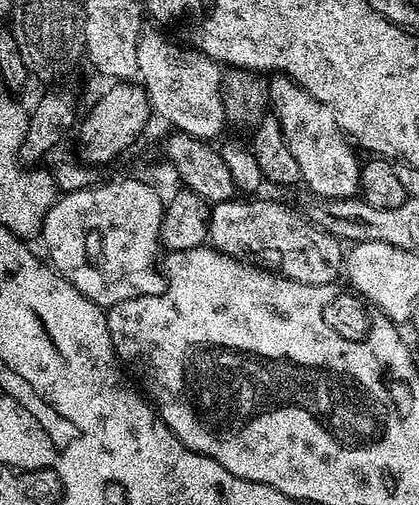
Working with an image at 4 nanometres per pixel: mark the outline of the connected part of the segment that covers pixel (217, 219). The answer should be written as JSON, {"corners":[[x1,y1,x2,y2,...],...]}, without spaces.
{"corners":[[239,201,217,202,211,206,207,236,214,249,240,260,250,256,266,269,301,284,329,286,338,274,340,277,345,266,345,250,339,247,340,239,336,235,322,230,298,209,290,210,279,202]]}

